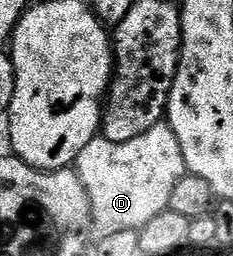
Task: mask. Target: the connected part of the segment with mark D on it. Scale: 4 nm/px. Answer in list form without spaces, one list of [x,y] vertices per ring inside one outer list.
[[[166,121],[148,129],[148,133],[140,133],[140,137],[132,137],[132,141],[117,143],[101,137],[88,141],[80,149],[76,170],[88,193],[92,231],[98,239],[112,237],[112,233],[141,231],[152,217],[168,210],[176,181],[187,174],[180,141]]]

